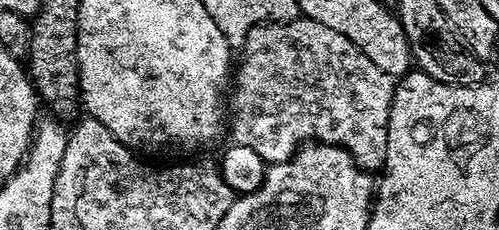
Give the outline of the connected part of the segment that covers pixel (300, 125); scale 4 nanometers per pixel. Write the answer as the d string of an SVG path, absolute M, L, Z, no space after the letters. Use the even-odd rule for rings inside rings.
M304 18L256 24L245 35L243 51L241 65L238 68L236 65L227 96L227 132L233 135L232 143L251 146L266 165L291 159L306 142L335 144L366 172L373 174L384 169L389 101L393 99L395 80L379 70L367 54L343 38L343 34Z

